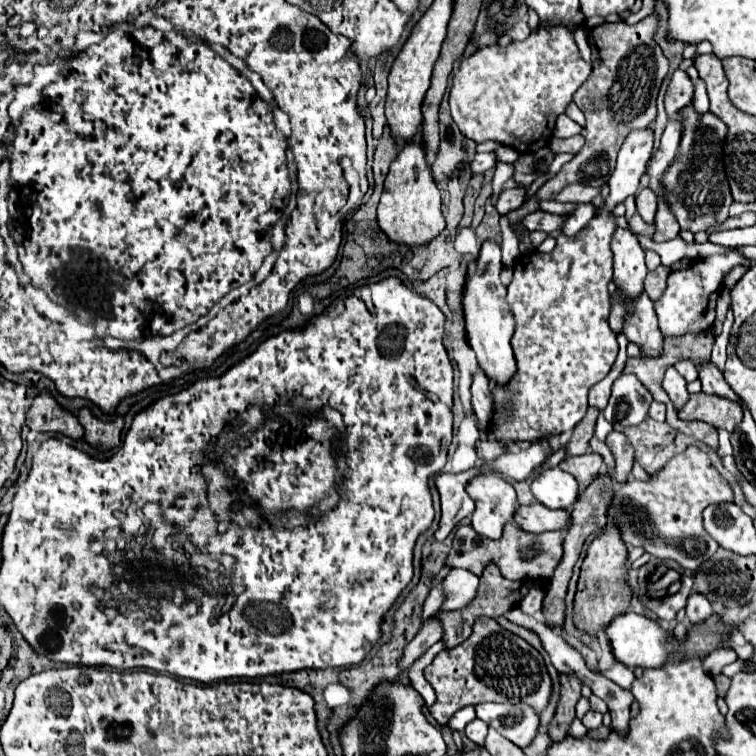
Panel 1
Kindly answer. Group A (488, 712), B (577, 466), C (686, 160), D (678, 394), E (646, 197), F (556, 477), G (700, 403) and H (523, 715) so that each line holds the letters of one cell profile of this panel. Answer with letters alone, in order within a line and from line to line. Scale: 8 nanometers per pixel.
A H
B
C
D
E
F
G

